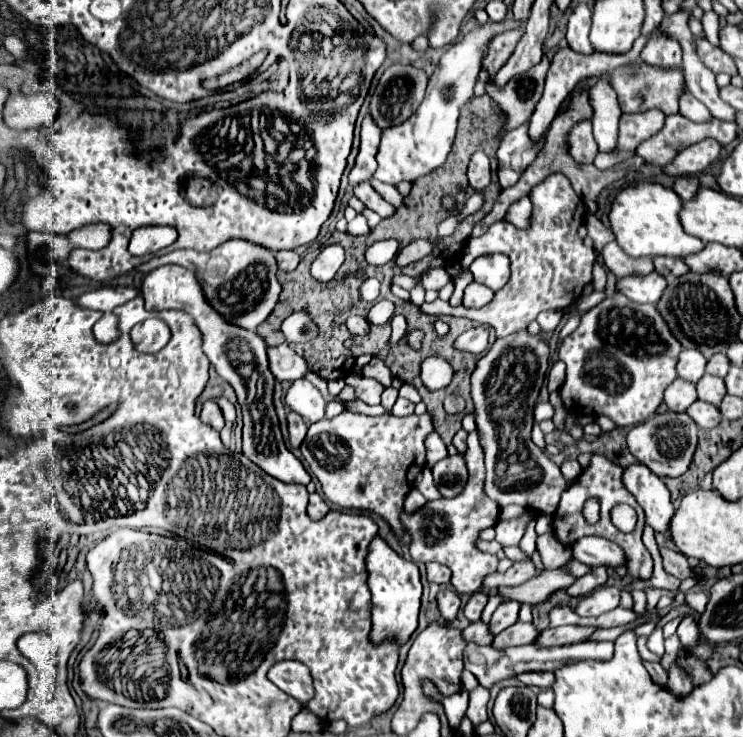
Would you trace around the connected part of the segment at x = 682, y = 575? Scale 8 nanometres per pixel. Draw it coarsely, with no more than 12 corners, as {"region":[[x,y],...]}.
{"region":[[660,548],[664,570],[678,580],[704,576],[692,572],[684,554]]}

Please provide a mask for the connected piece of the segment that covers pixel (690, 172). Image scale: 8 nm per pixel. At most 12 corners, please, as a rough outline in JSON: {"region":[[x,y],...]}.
{"region":[[706,138],[676,154],[662,172],[698,176],[718,160],[720,142]]}

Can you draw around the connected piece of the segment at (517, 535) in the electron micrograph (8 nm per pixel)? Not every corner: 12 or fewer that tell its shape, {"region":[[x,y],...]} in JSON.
{"region":[[526,518],[496,524],[496,540],[518,546],[524,536]]}

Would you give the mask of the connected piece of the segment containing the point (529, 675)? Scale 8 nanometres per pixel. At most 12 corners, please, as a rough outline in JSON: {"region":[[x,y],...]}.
{"region":[[526,672],[516,678],[526,686],[550,688],[552,672]]}

